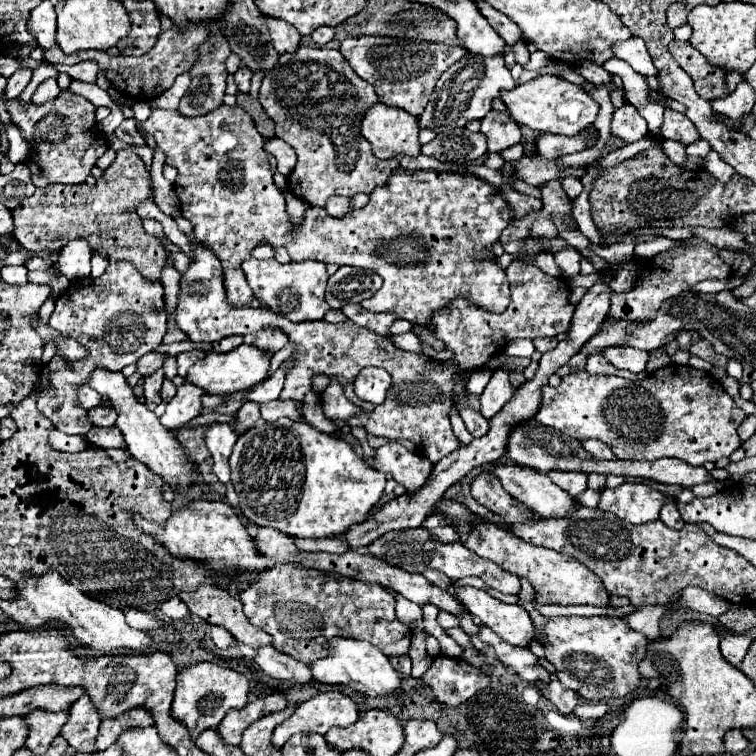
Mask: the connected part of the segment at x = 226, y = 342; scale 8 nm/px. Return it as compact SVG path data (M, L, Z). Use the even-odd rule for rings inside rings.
M229 336L229 338L221 338L217 342L213 342L213 352L229 352L233 350L235 346L243 344L243 336Z

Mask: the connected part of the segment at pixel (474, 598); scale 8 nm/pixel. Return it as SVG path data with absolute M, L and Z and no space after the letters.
M451 584L451 592L473 618L489 626L495 634L499 634L509 644L527 646L535 638L533 622L523 606L503 604L497 598L489 596L485 590L471 586Z

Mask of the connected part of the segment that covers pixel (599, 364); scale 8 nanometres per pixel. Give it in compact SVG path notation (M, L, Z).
M593 354L591 358L587 358L585 370L589 374L605 374L605 376L621 376L623 374L623 370L617 370L609 362L603 362L603 356L601 354Z

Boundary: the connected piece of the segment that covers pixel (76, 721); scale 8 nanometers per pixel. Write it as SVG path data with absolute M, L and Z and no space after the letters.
M87 694L79 698L71 706L71 716L67 724L61 728L61 734L65 740L79 752L93 752L95 740L99 734L99 724L101 724L101 714L95 710L95 704Z

